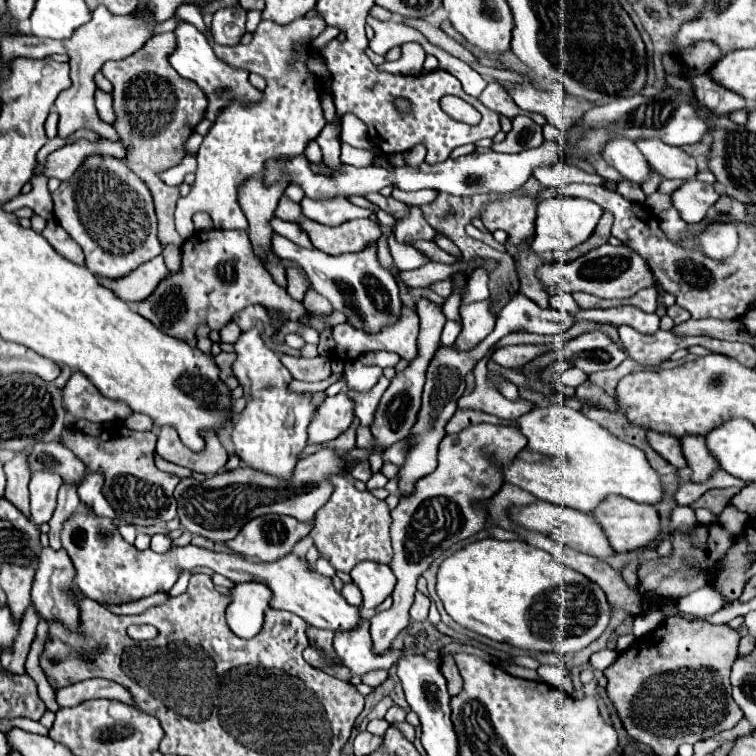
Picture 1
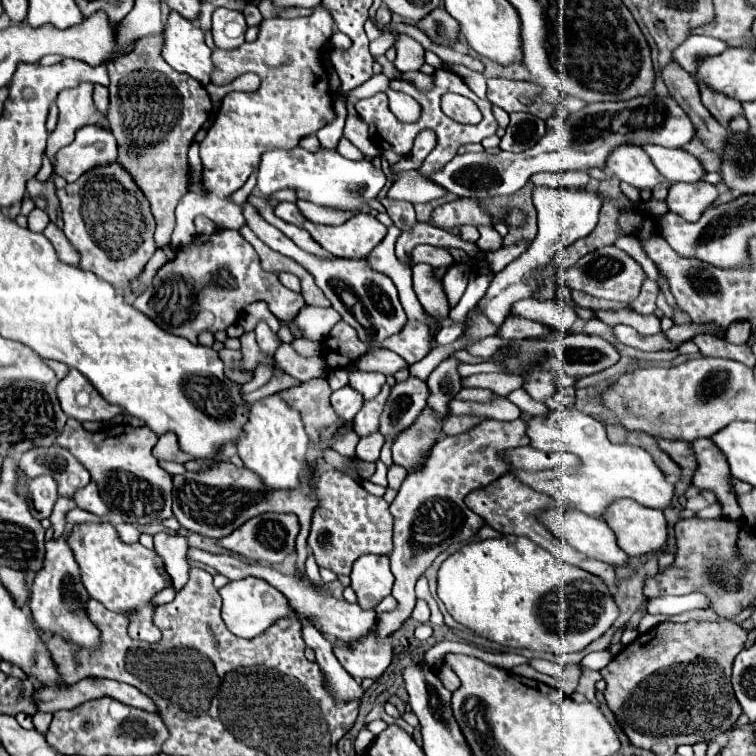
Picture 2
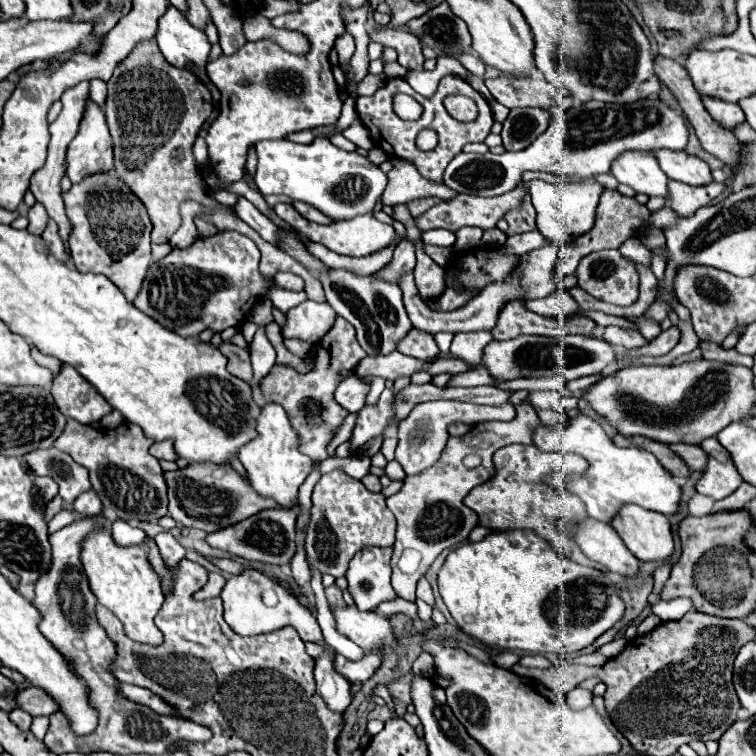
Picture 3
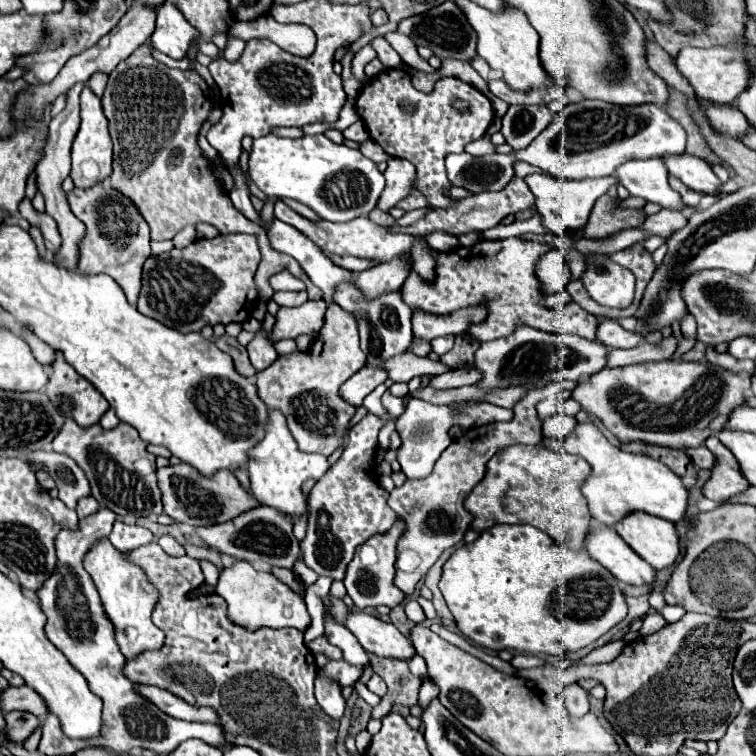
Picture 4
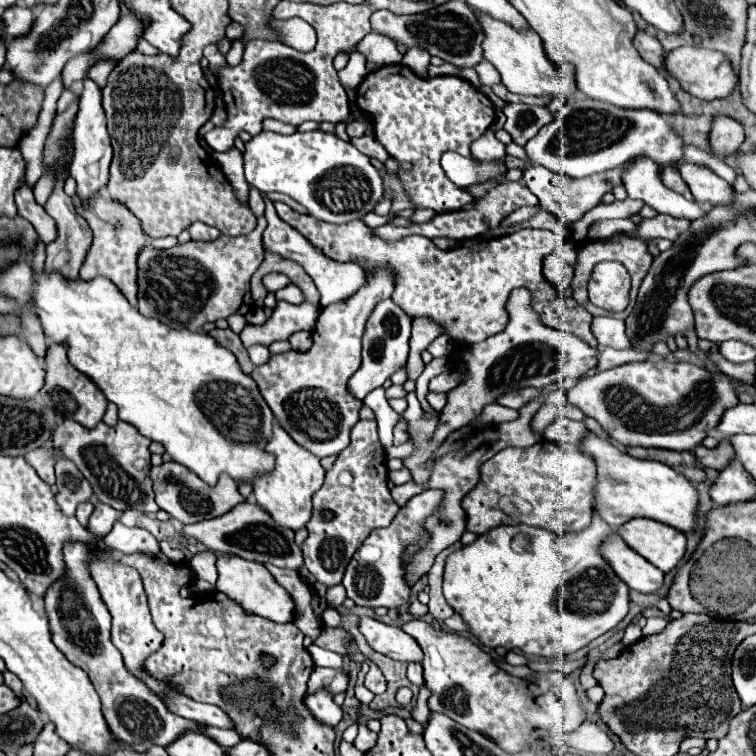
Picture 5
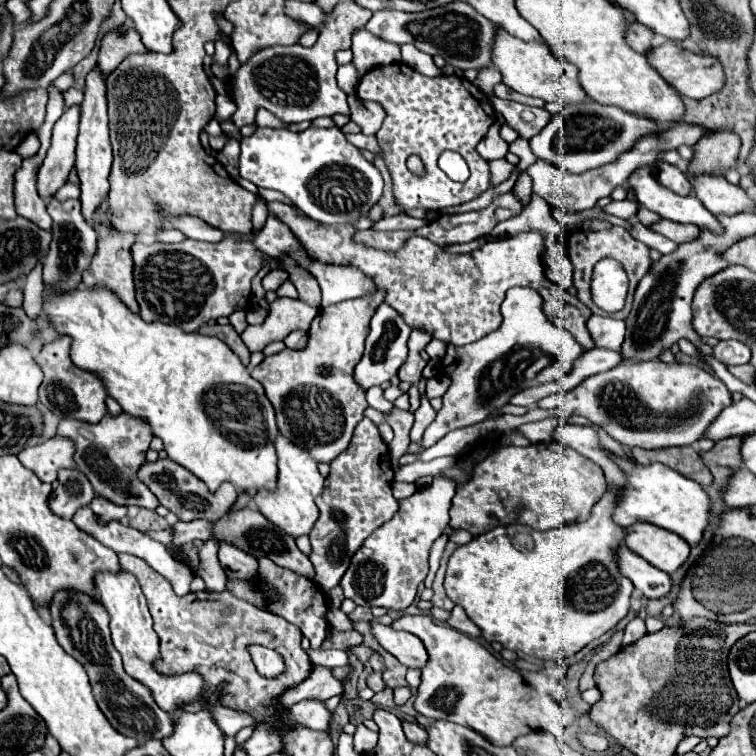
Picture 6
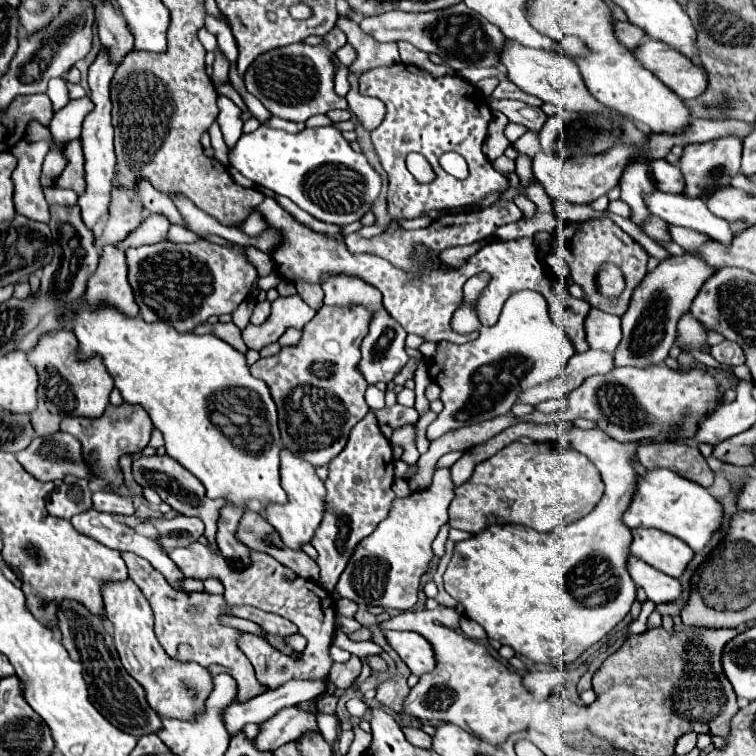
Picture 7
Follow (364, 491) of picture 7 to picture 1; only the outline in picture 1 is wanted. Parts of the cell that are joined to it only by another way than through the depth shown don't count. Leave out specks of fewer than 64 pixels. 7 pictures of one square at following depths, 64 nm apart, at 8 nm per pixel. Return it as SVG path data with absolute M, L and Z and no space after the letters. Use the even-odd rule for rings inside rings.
M382 376L372 390L368 390L368 392L352 390L350 392L350 396L354 400L354 414L360 418L362 426L372 424L372 412L376 412L376 404L380 402L380 396L384 394L384 388L388 388L388 384L390 384L390 380L386 376ZM332 476L332 484L334 484L334 494L316 512L314 528L310 532L320 554L326 556L330 564L342 572L350 572L358 562L364 560L388 566L392 560L392 546L388 532L392 520L386 502L374 498L370 492L356 490L348 478Z

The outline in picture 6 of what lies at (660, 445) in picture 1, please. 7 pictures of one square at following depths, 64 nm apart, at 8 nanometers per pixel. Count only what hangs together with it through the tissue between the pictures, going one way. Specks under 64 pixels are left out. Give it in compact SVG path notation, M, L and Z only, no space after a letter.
M740 436L718 440L710 452L700 452L700 456L704 462L716 462L718 466L728 466L732 470L744 468L744 462L740 460L740 440Z

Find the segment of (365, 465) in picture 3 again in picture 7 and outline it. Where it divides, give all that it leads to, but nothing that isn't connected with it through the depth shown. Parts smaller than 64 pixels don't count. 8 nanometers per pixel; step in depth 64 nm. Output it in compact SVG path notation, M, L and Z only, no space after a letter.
M284 446L280 450L280 480L282 480L282 488L288 496L286 504L268 504L262 512L264 512L264 518L280 532L284 544L300 550L300 546L304 542L312 540L312 536L324 516L326 488L324 488L324 482L318 478L316 468L310 462L306 462L304 458L300 458L296 452L288 450Z

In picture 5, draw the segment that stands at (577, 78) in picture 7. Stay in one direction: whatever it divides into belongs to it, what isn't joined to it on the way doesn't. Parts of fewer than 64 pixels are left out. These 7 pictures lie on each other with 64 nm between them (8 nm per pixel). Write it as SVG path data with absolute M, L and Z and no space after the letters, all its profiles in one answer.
M474 10L478 24L484 32L484 42L482 42L482 50L484 50L484 58L500 72L502 76L502 84L514 92L514 94L528 94L528 96L568 96L576 90L576 82L574 82L574 68L566 66L566 68L556 68L546 56L544 56L544 48L542 48L542 40L540 36L532 30L516 30L512 28L508 22L496 20L480 10Z

